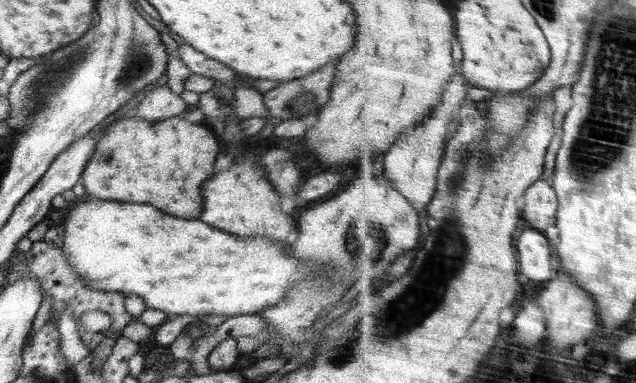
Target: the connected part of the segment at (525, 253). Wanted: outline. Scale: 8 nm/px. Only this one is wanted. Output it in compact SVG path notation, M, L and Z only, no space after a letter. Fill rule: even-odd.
M525 225L520 233L518 248L521 273L529 279L550 280L552 276L552 246L549 237L532 226Z

